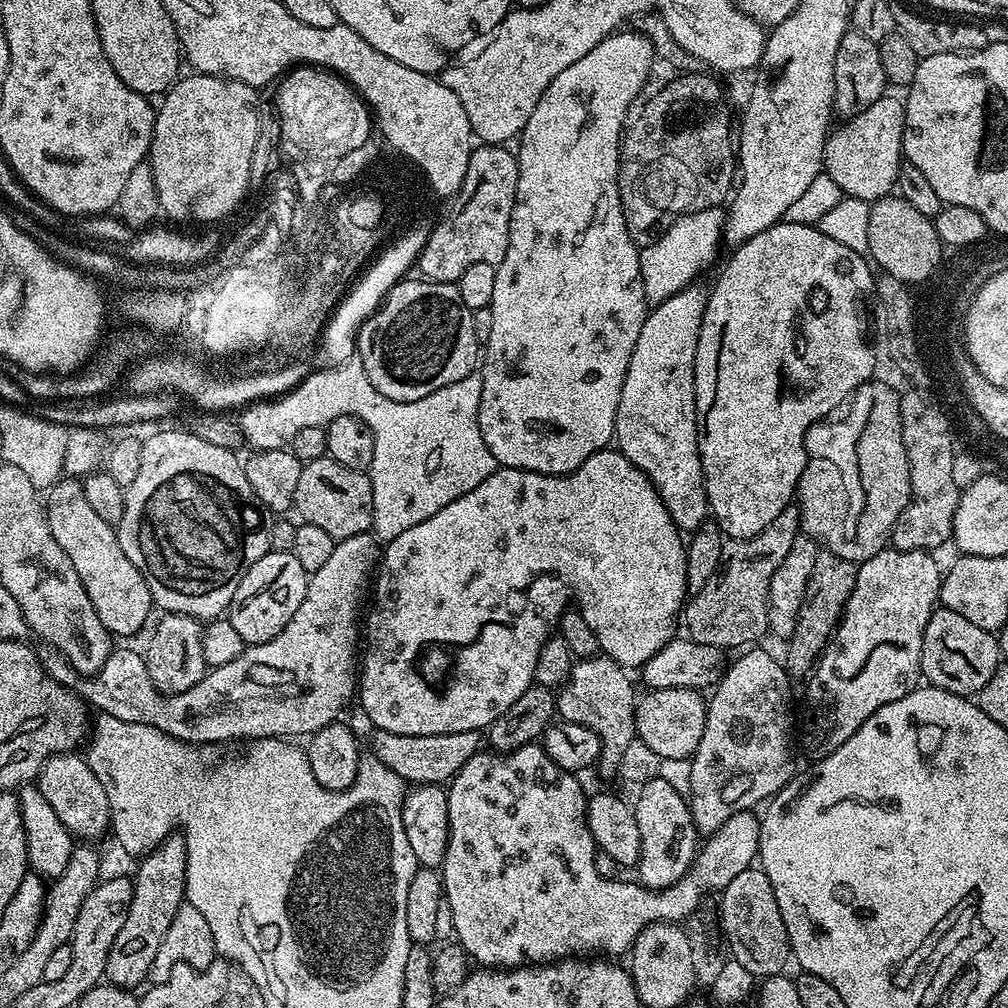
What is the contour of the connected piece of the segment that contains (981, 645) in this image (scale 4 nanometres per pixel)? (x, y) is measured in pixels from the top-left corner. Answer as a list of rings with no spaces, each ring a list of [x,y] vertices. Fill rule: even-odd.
[[[940,606],[933,611],[922,634],[922,658],[920,659],[923,679],[931,687],[941,688],[959,696],[975,697],[976,693],[982,690],[982,686],[990,682],[990,674],[994,674],[994,670],[1001,663],[1000,642],[993,633],[982,630],[982,626],[974,626],[974,622],[962,618],[962,614],[954,614],[954,610],[949,608]]]

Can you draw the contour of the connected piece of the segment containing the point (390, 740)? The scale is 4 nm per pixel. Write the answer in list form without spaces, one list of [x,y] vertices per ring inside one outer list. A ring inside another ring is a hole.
[[[373,731],[372,752],[381,765],[392,771],[393,777],[412,786],[422,784],[447,785],[462,770],[470,757],[476,755],[476,732],[455,732],[454,734],[390,734]],[[410,782],[410,783],[409,783]]]

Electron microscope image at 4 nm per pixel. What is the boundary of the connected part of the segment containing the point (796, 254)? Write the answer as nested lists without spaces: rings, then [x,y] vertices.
[[[781,222],[762,230],[762,234],[754,234],[754,238],[750,238],[745,244],[739,245],[735,249],[736,252],[724,264],[724,269],[720,272],[720,277],[716,280],[716,285],[710,288],[708,292],[708,305],[704,311],[702,318],[702,326],[700,327],[700,337],[698,338],[698,350],[694,358],[694,390],[696,391],[696,429],[698,430],[698,450],[700,451],[700,461],[702,462],[702,470],[704,471],[704,485],[706,486],[706,494],[708,495],[708,507],[710,509],[711,519],[719,526],[725,537],[734,540],[745,540],[754,534],[758,534],[762,530],[766,530],[766,526],[770,526],[770,522],[774,522],[774,518],[778,518],[778,514],[782,514],[784,508],[789,507],[793,503],[796,495],[796,487],[802,478],[802,470],[808,461],[808,452],[804,448],[804,439],[810,430],[812,424],[818,423],[819,420],[831,417],[837,411],[836,407],[851,394],[855,388],[860,388],[872,376],[872,371],[878,366],[878,359],[872,353],[872,344],[870,340],[864,337],[864,320],[860,317],[860,295],[868,292],[872,288],[872,272],[874,268],[871,263],[863,255],[851,252],[846,246],[840,242],[836,242],[834,238],[827,237],[826,234],[820,232],[819,227],[810,224],[794,224],[791,222]]]

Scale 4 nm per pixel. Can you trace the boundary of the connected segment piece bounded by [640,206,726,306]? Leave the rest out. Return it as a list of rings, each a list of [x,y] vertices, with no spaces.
[[[720,206],[682,215],[641,251],[640,269],[644,296],[649,305],[661,304],[666,298],[689,287],[695,281],[692,279],[715,258],[722,245],[725,215],[725,209]]]

